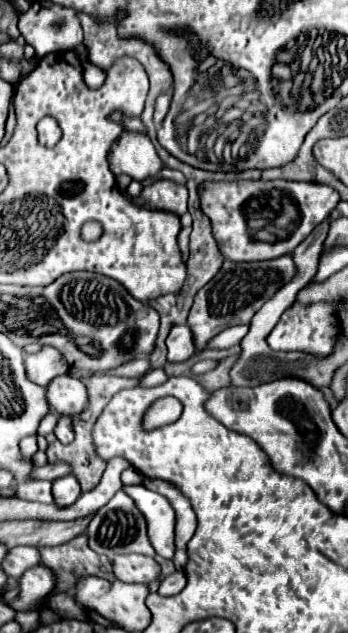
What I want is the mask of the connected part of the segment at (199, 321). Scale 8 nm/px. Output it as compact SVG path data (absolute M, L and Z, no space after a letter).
M283 255L265 263L225 261L221 271L195 295L193 307L189 311L189 329L193 331L195 351L201 353L207 347L207 343L227 327L249 325L251 317L261 309L261 305L267 299L271 299L293 275L295 263L291 255Z

